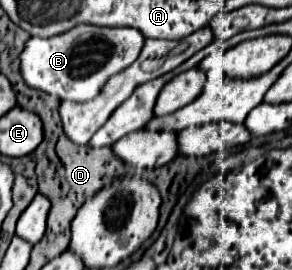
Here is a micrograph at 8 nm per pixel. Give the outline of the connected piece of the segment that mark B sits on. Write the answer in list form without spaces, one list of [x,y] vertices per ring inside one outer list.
[[[80,24],[54,38],[30,38],[22,54],[22,76],[28,86],[56,94],[60,100],[92,100],[104,82],[128,68],[140,54],[144,36],[136,28],[98,28]]]

